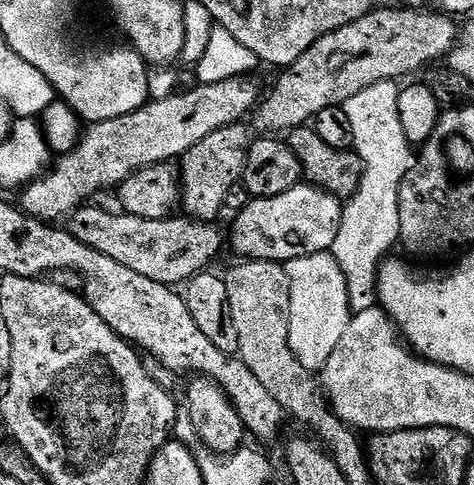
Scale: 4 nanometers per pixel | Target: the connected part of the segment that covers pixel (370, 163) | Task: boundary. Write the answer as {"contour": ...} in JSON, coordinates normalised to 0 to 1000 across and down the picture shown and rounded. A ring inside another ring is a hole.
{"contour":[[[831,167],[789,171],[789,179],[755,188],[755,196],[724,219],[747,260],[747,307],[768,338],[768,359],[749,404],[726,423],[722,468],[713,468],[713,493],[705,493],[696,520],[713,551],[722,551],[722,567],[730,567],[730,600],[745,647],[795,635],[802,551],[844,495],[840,410],[848,369],[869,351],[873,330],[873,299],[861,291],[842,243],[846,186]]]}

